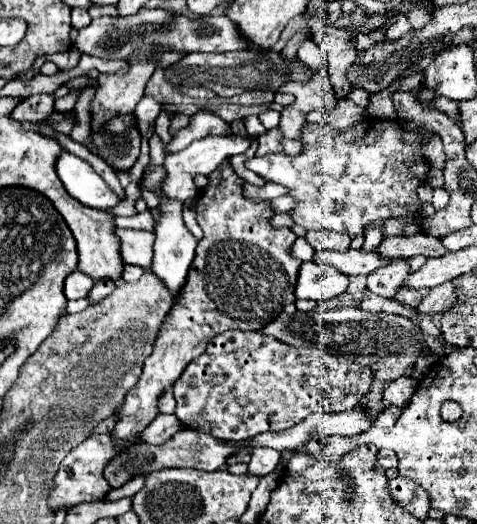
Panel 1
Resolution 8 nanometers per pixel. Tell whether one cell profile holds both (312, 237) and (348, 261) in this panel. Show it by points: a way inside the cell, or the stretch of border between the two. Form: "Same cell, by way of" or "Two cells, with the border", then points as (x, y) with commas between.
Two cells, with the border (316, 253), (322, 251), (335, 251), (343, 253), (344, 251), (350, 249)

